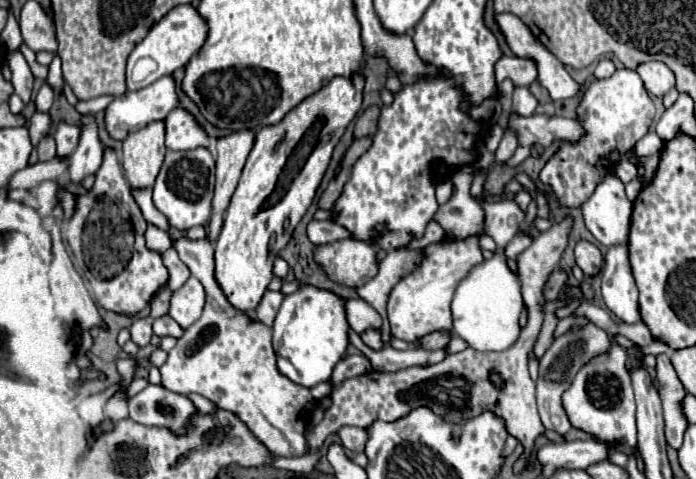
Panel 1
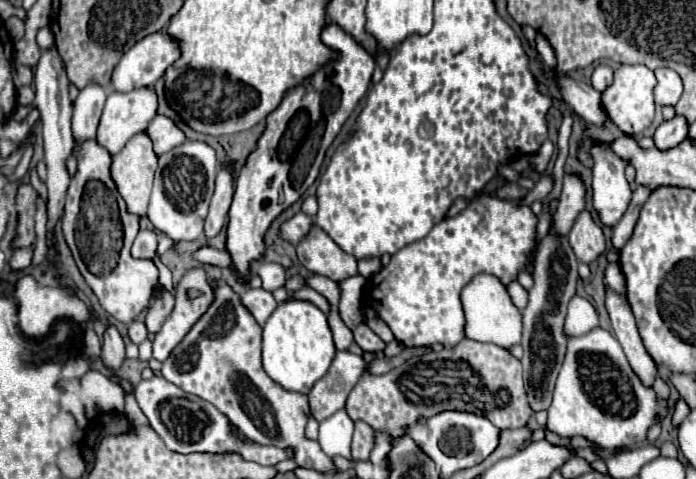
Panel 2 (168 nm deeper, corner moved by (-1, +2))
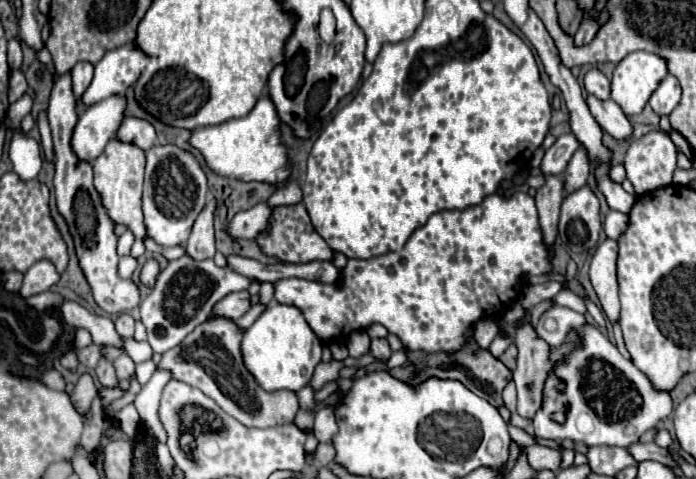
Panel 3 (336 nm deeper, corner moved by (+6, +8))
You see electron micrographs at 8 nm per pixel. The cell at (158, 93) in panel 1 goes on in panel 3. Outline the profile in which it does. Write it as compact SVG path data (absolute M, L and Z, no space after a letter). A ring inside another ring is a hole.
M107 96L107 100L99 100L99 104L91 104L79 116L79 122L73 132L71 146L81 160L93 162L107 142L115 138L119 124L125 118L127 98L125 96Z

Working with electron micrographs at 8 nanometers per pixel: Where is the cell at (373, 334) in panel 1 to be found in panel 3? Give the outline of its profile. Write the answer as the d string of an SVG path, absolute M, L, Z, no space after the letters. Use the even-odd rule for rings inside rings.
M373 338L369 352L371 352L377 360L381 360L381 362L385 362L385 360L391 356L391 350L389 350L389 344L387 344L385 338Z

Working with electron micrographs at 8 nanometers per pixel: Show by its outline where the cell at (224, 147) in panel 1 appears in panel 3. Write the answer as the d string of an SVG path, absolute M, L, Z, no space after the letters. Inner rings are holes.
M209 198L203 212L193 224L191 236L187 240L187 254L195 260L205 260L215 256L215 238L213 238L213 214L217 208L217 200Z

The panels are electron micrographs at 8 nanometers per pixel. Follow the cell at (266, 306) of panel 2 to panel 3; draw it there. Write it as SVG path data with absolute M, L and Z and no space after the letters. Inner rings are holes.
M241 290L241 292L231 292L227 294L223 300L219 300L219 304L215 304L213 308L213 316L225 316L231 320L239 320L247 310L251 308L251 300L249 300L249 292Z

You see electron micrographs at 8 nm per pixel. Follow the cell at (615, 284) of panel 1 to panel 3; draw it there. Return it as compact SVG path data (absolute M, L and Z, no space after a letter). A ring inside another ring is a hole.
M653 130L639 138L629 146L623 166L637 196L669 186L677 168L677 148L671 132Z

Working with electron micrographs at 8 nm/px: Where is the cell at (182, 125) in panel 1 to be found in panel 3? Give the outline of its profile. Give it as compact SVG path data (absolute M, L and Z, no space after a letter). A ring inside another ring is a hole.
M127 116L119 130L117 130L117 138L123 140L123 142L131 142L135 146L139 146L141 150L149 150L155 140L157 140L157 130L153 128L151 122L147 120L141 120L141 118L133 118L133 116Z

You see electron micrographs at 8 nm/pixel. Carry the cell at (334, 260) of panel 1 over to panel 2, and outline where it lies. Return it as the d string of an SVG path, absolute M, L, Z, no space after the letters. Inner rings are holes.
M316 224L310 228L310 234L296 244L296 254L302 266L310 272L328 276L334 282L358 274L356 258L350 258L338 244Z

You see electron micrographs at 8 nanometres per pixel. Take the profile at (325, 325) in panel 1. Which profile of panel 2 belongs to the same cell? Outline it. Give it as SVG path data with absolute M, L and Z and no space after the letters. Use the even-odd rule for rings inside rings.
M286 300L278 304L262 328L262 368L284 390L308 394L334 360L336 348L326 314L310 302Z

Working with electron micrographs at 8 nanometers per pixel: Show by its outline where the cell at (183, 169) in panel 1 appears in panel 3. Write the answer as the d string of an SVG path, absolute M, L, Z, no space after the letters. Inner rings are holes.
M175 144L153 146L147 152L145 188L143 188L143 214L147 234L161 246L185 244L191 226L207 202L207 178L201 162Z

